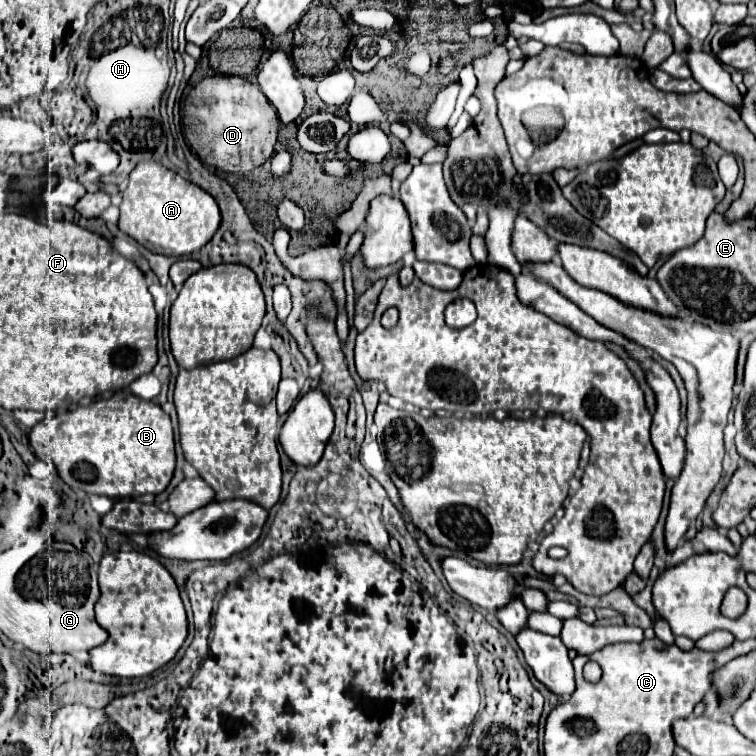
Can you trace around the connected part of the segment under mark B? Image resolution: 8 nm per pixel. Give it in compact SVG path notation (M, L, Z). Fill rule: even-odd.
M119 390L111 398L45 418L29 432L37 458L53 464L65 484L109 498L163 492L175 470L173 426L157 402Z

